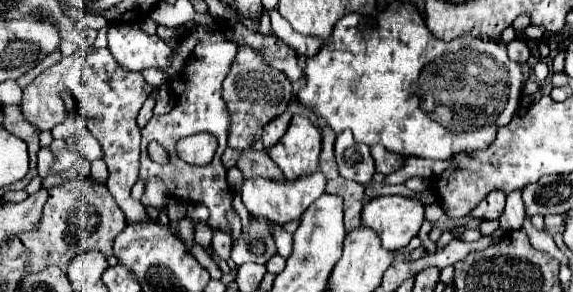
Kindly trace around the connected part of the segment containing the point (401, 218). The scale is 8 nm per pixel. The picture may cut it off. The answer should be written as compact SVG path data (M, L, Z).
M376 197L362 209L362 223L378 229L382 247L402 249L424 223L424 205L412 197Z

